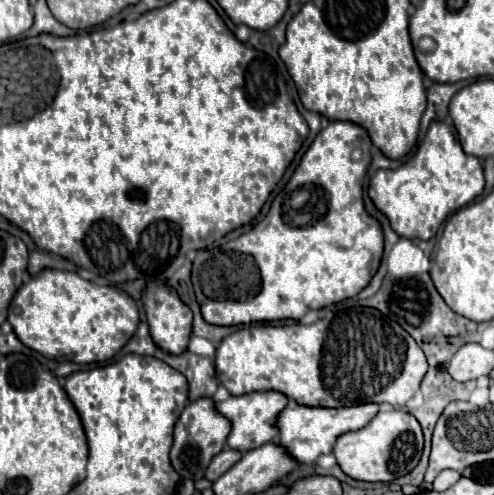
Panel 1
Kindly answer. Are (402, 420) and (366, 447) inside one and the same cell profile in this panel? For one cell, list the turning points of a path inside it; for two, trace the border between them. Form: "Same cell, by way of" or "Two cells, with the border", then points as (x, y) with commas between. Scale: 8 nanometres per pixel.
Same cell, by way of (384, 433)

